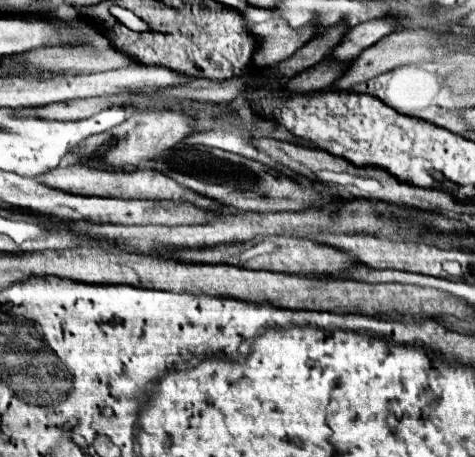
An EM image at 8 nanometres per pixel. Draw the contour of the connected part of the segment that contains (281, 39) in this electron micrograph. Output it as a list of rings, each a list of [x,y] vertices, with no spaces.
[[[271,18],[267,22],[253,24],[249,30],[255,38],[261,38],[261,50],[253,56],[253,66],[269,68],[281,60],[287,60],[297,48],[305,46],[313,38],[315,26],[309,24],[297,32],[289,28],[283,18]]]

